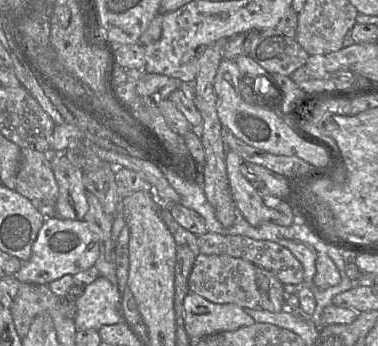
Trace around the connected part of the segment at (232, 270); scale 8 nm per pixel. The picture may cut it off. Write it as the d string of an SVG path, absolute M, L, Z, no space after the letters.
M197 255L189 276L189 289L216 304L233 303L244 309L260 309L260 293L256 284L256 265L227 255Z

